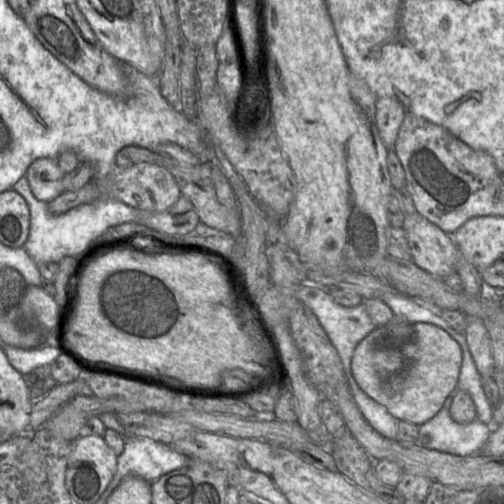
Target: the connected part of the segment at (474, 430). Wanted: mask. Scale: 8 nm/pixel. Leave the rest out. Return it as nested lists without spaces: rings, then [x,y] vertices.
[[[453,394],[444,402],[440,411],[419,426],[419,443],[433,449],[457,456],[480,454],[487,442],[492,426],[476,418],[468,424],[457,423],[450,414]]]

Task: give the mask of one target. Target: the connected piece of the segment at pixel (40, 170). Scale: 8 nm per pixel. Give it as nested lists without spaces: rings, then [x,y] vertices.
[[[54,158],[36,159],[26,172],[33,195],[45,203],[49,203],[64,192],[63,177],[64,173]]]

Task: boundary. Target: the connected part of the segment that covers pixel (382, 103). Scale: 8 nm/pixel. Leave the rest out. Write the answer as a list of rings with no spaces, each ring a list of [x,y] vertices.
[[[379,97],[376,100],[376,126],[385,147],[394,150],[399,128],[404,120],[404,107],[395,99]]]

